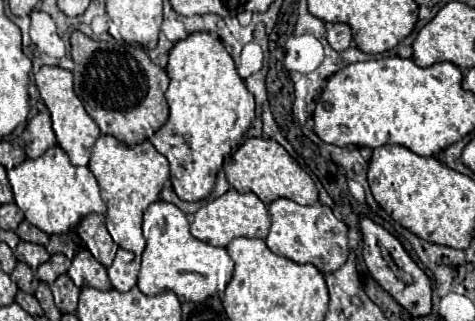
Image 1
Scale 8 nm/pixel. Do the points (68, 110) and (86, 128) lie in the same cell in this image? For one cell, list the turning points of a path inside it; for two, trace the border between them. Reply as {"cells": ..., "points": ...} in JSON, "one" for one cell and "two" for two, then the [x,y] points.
{"cells":"one","points":[[79,119]]}

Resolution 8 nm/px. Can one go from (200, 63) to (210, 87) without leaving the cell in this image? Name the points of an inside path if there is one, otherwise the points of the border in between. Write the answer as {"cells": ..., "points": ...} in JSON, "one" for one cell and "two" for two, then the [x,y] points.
{"cells":"one","points":[[203,72],[211,79]]}

